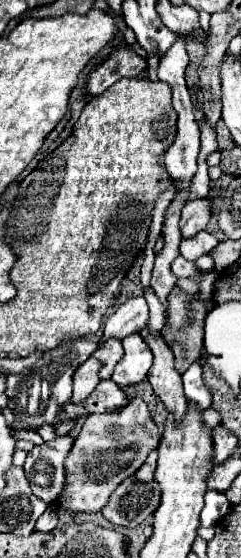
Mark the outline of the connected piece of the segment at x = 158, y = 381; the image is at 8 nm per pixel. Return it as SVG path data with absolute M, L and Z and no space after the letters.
M148 325L142 327L140 337L148 343L148 347L154 353L154 367L148 375L148 381L154 389L154 393L162 399L166 409L174 413L176 421L182 419L186 413L186 397L182 389L182 375L174 367L174 355L170 351L170 345L164 341L162 335L152 335Z

